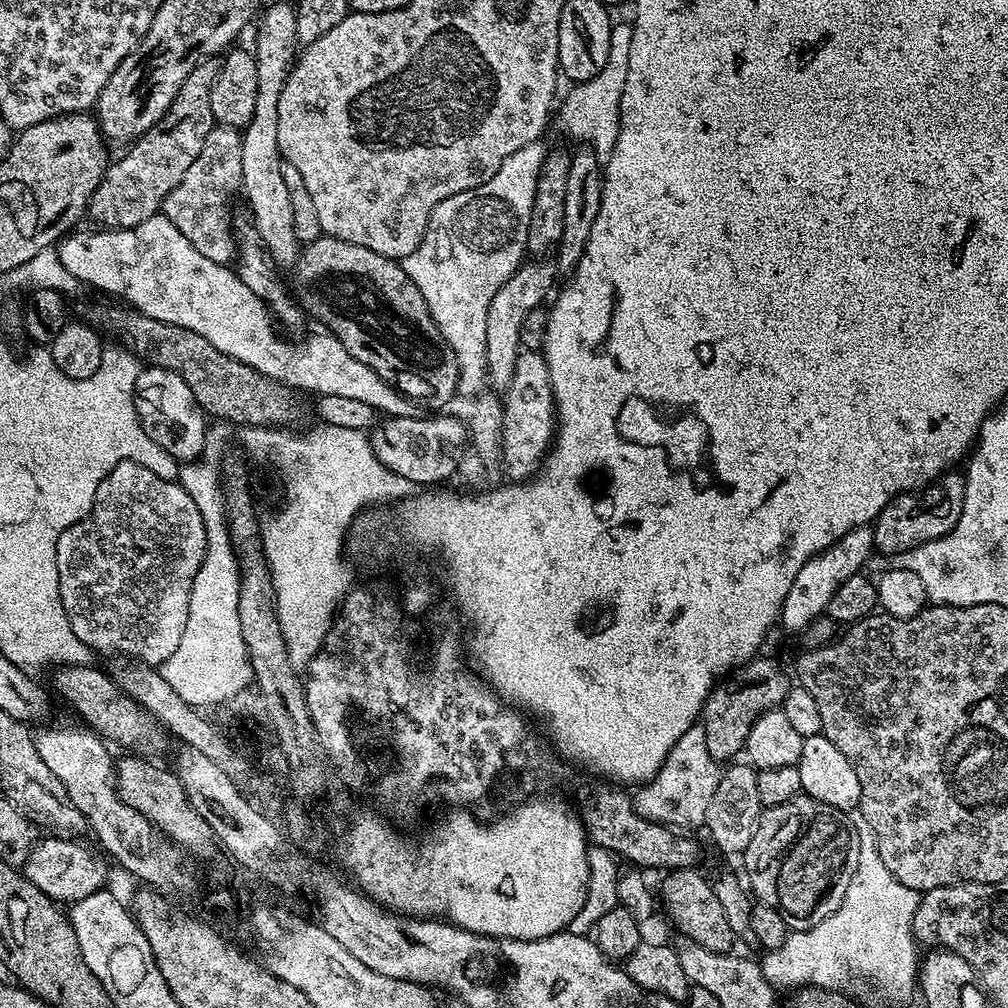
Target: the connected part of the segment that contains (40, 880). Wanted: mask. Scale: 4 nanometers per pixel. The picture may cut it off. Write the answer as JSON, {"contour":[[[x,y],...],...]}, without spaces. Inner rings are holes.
{"contour":[[[48,834],[37,839],[28,861],[22,865],[24,876],[42,890],[51,900],[61,906],[77,904],[82,898],[90,898],[90,894],[101,891],[105,887],[104,879],[108,876],[110,860],[99,847],[91,848],[88,844],[76,840],[80,838],[65,838],[60,834]]]}

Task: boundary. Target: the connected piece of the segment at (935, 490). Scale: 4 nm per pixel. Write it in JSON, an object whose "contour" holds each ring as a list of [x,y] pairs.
{"contour":[[[956,470],[949,471],[933,484],[919,489],[918,494],[905,494],[893,498],[874,521],[875,551],[880,554],[885,552],[888,558],[892,558],[897,552],[909,552],[926,542],[934,542],[938,538],[950,534],[954,530],[954,526],[958,526],[958,518],[964,509],[964,495],[966,494],[965,477],[961,473],[959,476],[958,473],[959,471]]]}

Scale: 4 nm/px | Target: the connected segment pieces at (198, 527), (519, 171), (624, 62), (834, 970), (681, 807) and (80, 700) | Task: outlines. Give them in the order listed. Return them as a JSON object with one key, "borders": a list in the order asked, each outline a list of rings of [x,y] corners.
{"borders":[[[[124,460],[114,470],[110,470],[102,478],[102,482],[96,491],[96,497],[92,503],[92,510],[79,520],[74,526],[70,526],[58,538],[56,547],[56,565],[58,566],[58,590],[62,598],[62,606],[66,610],[66,618],[70,618],[70,626],[74,634],[93,653],[117,652],[120,658],[131,658],[133,661],[149,666],[159,666],[174,654],[178,647],[178,641],[182,639],[182,630],[186,630],[186,618],[190,610],[190,590],[194,586],[195,575],[202,566],[204,555],[207,552],[206,528],[203,525],[202,516],[194,499],[176,480],[158,478],[154,470],[139,464],[137,460]]],[[[537,142],[510,154],[490,182],[443,200],[430,214],[422,242],[402,261],[410,282],[422,290],[442,338],[458,358],[456,396],[460,398],[474,397],[486,388],[486,314],[494,294],[516,273],[528,252],[536,179],[546,159],[542,145]]],[[[613,23],[610,34],[610,58],[606,58],[606,66],[589,80],[577,83],[568,93],[563,93],[562,103],[558,108],[558,120],[564,123],[564,132],[585,145],[601,158],[606,158],[614,150],[614,142],[618,142],[620,129],[620,107],[622,106],[622,90],[626,86],[626,70],[630,66],[630,42],[632,41],[632,24]]],[[[861,835],[858,870],[854,870],[854,878],[850,882],[850,890],[846,890],[846,898],[842,898],[842,906],[838,906],[836,913],[826,918],[826,922],[804,932],[789,931],[782,946],[767,949],[763,953],[764,960],[759,961],[762,974],[777,990],[809,987],[857,994],[863,988],[869,988],[888,1004],[904,1004],[918,992],[918,944],[912,935],[912,923],[920,898],[921,893],[910,890],[910,886],[902,886],[902,882],[898,882],[898,878],[886,870],[878,854],[875,836]]],[[[693,726],[674,742],[655,778],[635,789],[636,813],[655,824],[684,826],[695,812],[697,815],[710,810],[710,798],[714,798],[714,790],[718,790],[721,775],[721,761],[713,758],[707,749],[703,727]]],[[[66,664],[57,667],[55,672],[56,688],[60,691],[61,698],[85,720],[83,723],[87,725],[89,729],[92,729],[105,741],[111,742],[113,745],[115,745],[114,743],[121,744],[122,747],[128,748],[124,750],[131,750],[136,754],[144,754],[147,753],[147,748],[156,747],[158,742],[166,738],[164,728],[157,723],[155,717],[148,713],[134,698],[128,696],[109,673],[107,676],[106,673],[99,672],[96,666],[85,664]]]]}

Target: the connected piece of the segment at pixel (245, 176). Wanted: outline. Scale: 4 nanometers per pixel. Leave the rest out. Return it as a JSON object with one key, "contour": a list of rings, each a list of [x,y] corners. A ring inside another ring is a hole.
{"contour":[[[291,3],[272,4],[267,8],[268,5],[259,17],[260,29],[256,32],[256,48],[254,47],[258,66],[258,98],[254,105],[254,118],[250,118],[240,137],[240,187],[242,196],[248,199],[247,211],[252,217],[252,225],[262,238],[264,248],[281,269],[291,269],[299,261],[302,245],[296,237],[294,210],[290,206],[290,190],[286,190],[286,178],[282,178],[284,161],[278,146],[278,98],[282,98],[282,86],[286,86],[286,78],[298,56],[296,10]]]}

